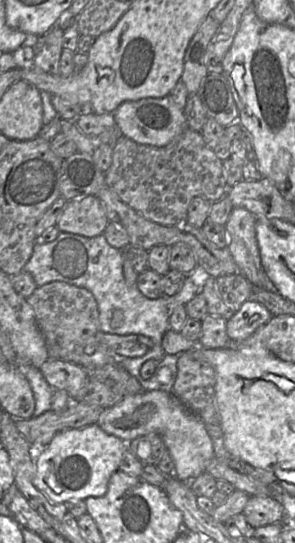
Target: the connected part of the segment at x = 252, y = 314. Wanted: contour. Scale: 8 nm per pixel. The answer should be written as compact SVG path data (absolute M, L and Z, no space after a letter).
M250 298L227 320L227 335L232 341L242 341L272 317L265 306Z

